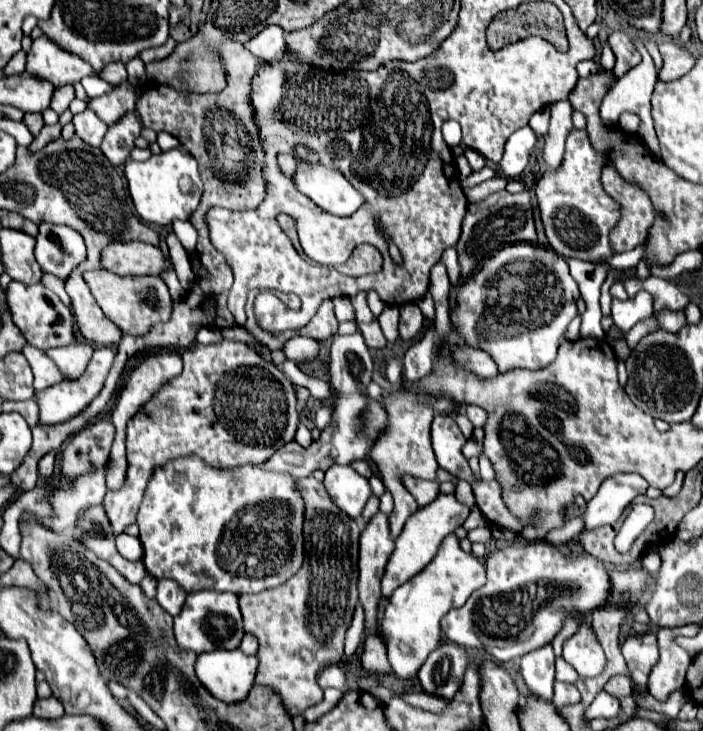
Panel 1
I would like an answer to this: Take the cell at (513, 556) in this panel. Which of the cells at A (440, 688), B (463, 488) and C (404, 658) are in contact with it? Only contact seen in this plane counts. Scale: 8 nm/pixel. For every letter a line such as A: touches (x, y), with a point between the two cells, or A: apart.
A: touches (455, 643)
B: apart
C: touches (465, 602)

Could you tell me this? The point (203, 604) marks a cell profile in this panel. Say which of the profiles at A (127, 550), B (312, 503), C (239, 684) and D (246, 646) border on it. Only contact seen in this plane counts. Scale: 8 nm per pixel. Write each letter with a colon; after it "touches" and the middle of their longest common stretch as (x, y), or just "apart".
A: apart
B: touches (241, 613)
C: touches (217, 649)
D: touches (241, 639)

